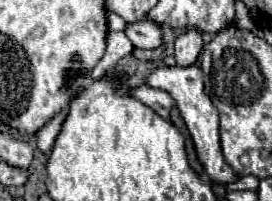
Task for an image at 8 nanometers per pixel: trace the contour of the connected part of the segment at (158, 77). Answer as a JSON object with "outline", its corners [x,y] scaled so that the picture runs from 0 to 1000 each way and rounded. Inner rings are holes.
{"outline":[[[699,318],[699,328],[640,328],[640,338],[618,338],[618,328],[574,338],[544,378],[544,428],[610,448],[640,488],[640,507],[647,507],[647,527],[654,527],[654,547],[662,547],[662,567],[669,567],[691,647],[699,647],[699,677],[706,677],[706,697],[721,716],[728,786],[735,786],[757,866],[772,876],[772,896],[801,905],[801,915],[868,905],[882,876],[816,786],[809,677],[801,677],[801,547],[779,517],[779,498],[765,488],[765,468],[750,458],[750,398],[743,398],[735,328],[728,318]]]}

